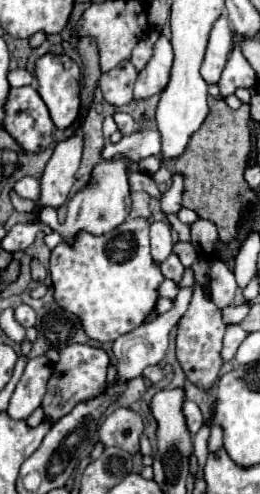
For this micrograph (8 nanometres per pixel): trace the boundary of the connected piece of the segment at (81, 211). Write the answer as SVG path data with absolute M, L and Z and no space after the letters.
M117 159L117 161L101 161L93 171L93 183L87 185L83 191L79 191L75 197L67 203L67 219L63 225L59 225L57 233L63 237L65 243L75 243L75 235L79 231L87 231L91 235L103 235L107 231L113 231L119 227L131 209L131 197L129 197L129 173L127 173L129 159Z

